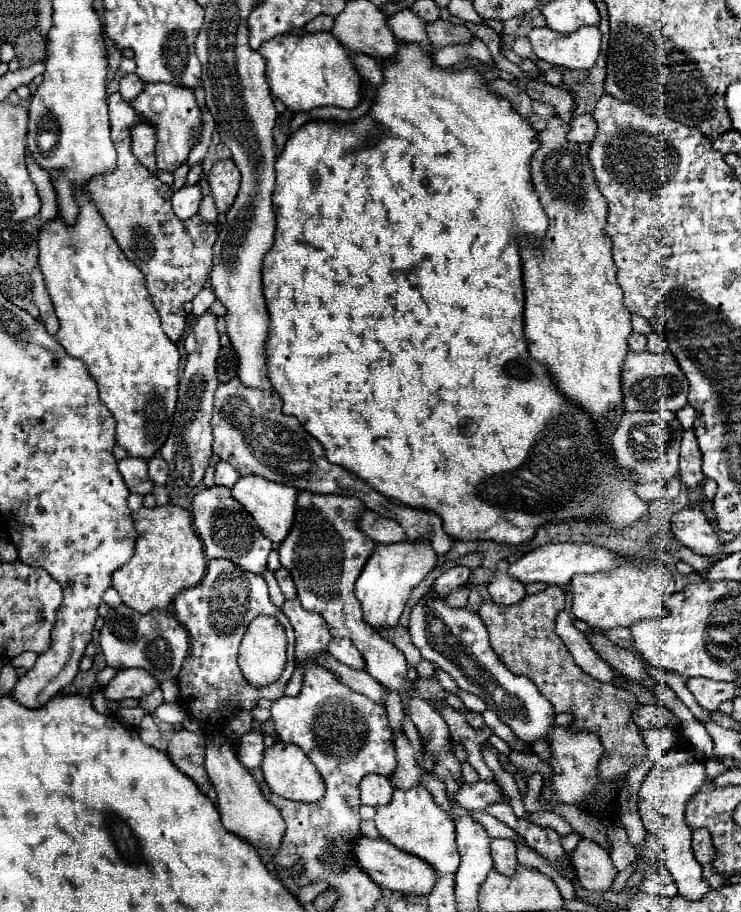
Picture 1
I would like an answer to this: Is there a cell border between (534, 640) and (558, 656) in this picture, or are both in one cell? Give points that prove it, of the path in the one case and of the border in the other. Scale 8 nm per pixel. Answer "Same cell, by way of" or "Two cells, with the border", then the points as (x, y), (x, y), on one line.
Same cell, by way of (548, 648)

